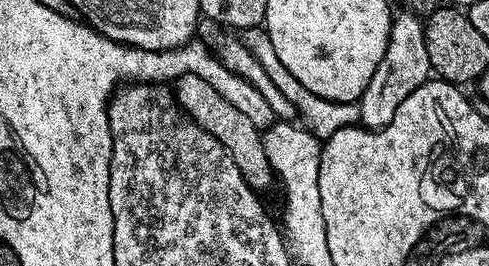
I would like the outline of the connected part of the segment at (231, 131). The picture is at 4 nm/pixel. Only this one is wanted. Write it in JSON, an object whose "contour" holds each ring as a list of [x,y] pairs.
{"contour":[[[185,73],[176,78],[176,85],[175,100],[177,104],[199,128],[207,131],[207,135],[211,135],[215,139],[219,139],[219,143],[223,143],[223,147],[229,152],[231,159],[235,159],[235,167],[239,167],[243,179],[247,179],[250,187],[264,191],[272,181],[275,181],[272,165],[267,157],[267,151],[264,150],[262,130],[257,129],[255,123],[251,123],[251,119],[246,119],[239,112],[239,107],[227,103],[227,99],[223,99],[223,95],[219,95],[219,91],[215,91],[215,87],[211,87],[211,83],[207,83],[207,79],[199,79],[199,75]]]}

